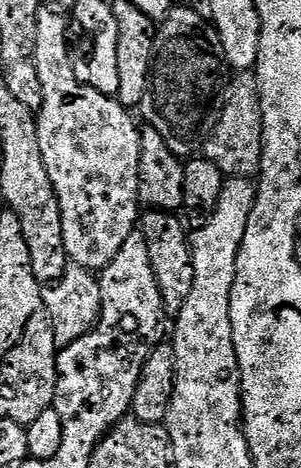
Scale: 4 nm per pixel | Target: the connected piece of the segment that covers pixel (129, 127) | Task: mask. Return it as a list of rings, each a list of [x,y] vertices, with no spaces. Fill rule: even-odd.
[[[69,51],[62,54],[54,52],[54,56],[42,56],[34,52],[32,61],[42,83],[42,107],[36,116],[38,136],[41,139],[40,152],[62,206],[67,257],[82,268],[105,270],[128,242],[128,238],[135,235],[140,220],[138,175],[142,165],[144,136],[138,133],[138,128],[130,117],[133,115],[115,97],[96,91],[93,84],[81,79],[74,84],[80,76],[78,72],[70,76],[76,64]],[[54,128],[66,128],[66,132],[62,132],[66,140],[54,140]]]

